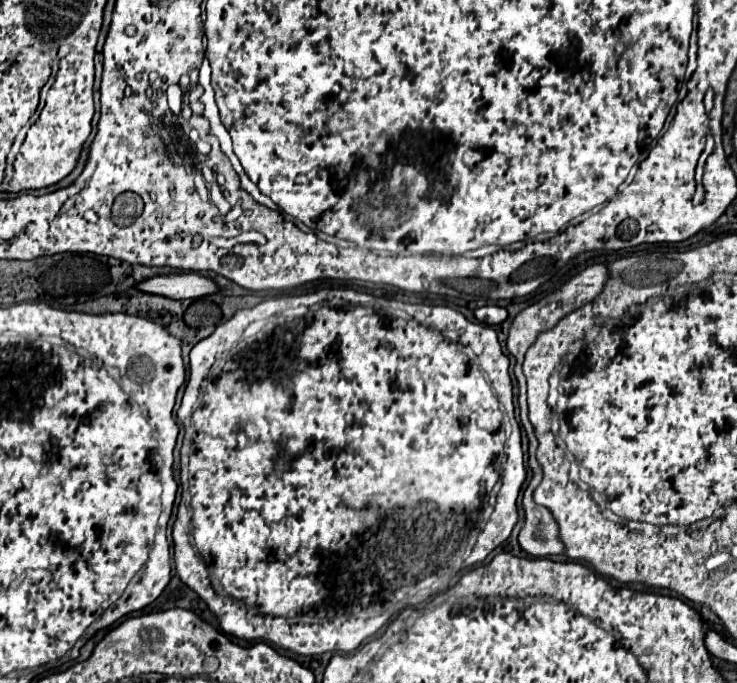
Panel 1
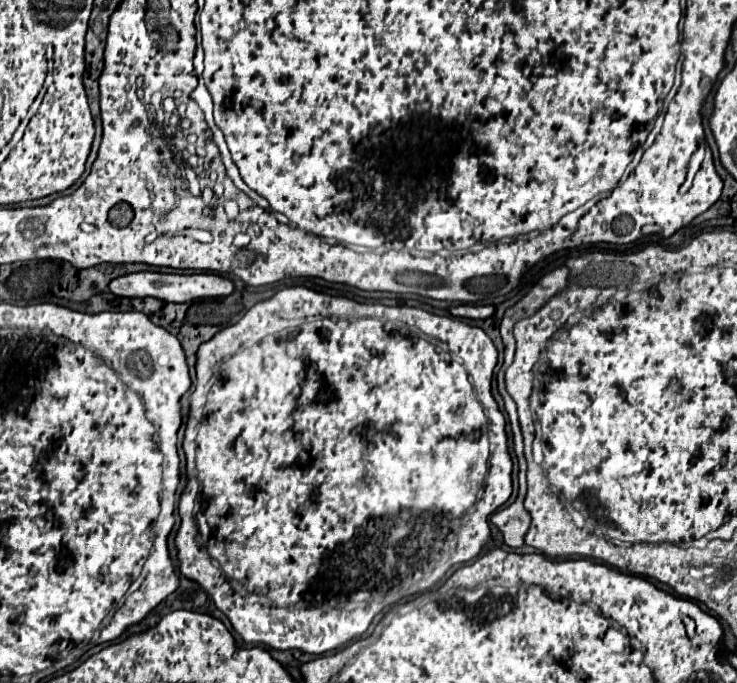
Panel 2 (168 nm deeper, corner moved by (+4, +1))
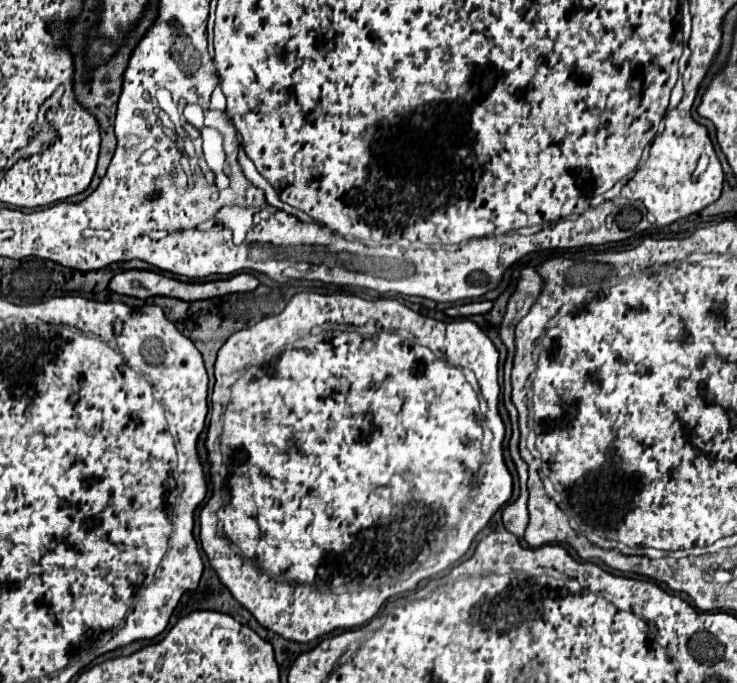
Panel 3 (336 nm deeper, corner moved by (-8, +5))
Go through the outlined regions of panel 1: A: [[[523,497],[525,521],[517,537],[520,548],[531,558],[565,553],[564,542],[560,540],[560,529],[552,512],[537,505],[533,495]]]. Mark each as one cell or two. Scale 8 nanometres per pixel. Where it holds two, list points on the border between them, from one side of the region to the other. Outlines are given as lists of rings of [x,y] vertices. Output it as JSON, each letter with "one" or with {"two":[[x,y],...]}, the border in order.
{"A":"one"}

